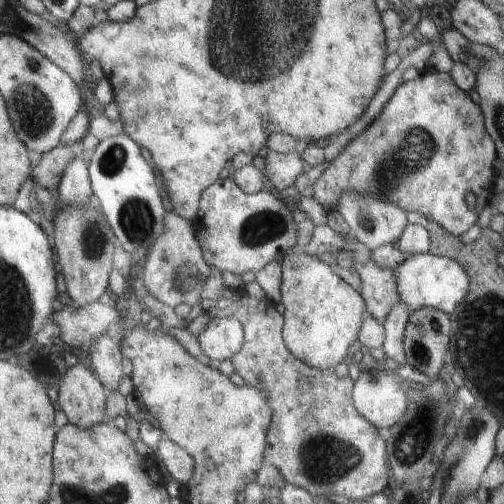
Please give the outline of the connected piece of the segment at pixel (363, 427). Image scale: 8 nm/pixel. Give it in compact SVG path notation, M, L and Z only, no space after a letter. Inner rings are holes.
M213 267L201 305L211 317L236 317L242 322L245 342L232 362L248 386L258 386L254 380L256 368L256 378L262 380L262 390L266 390L266 394L274 398L274 402L270 402L270 406L274 406L274 426L270 426L268 434L270 450L266 450L266 462L278 468L286 484L300 486L310 494L342 494L348 498L368 498L374 492L383 492L388 484L386 443L380 438L373 423L368 422L353 405L353 382L350 378L339 378L332 368L326 372L314 370L294 358L282 342L282 314L278 314L278 310L268 300L252 298L244 289L232 288L224 280L226 278L223 271Z

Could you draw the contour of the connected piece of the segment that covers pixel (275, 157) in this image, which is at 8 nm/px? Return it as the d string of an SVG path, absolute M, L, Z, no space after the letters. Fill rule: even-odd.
M298 150L280 154L278 151L268 151L265 157L264 176L267 184L278 191L284 191L304 172L304 164L298 158Z

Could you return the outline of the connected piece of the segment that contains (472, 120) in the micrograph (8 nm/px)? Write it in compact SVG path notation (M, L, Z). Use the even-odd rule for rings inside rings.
M429 69L415 79L400 84L400 96L394 94L384 106L382 114L362 132L353 138L332 160L312 185L314 200L326 212L334 212L339 207L344 193L369 195L375 199L397 204L405 212L420 212L431 217L434 222L454 237L460 237L470 230L484 204L492 196L494 180L494 160L496 149L493 137L484 130L480 108L470 100L467 92L458 88L453 77L446 71Z

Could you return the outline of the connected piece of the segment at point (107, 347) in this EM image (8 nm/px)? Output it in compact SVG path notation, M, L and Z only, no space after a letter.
M106 333L88 350L93 361L94 371L105 383L108 392L120 390L122 380L126 376L126 370L124 370L125 354L123 346L120 345Z

